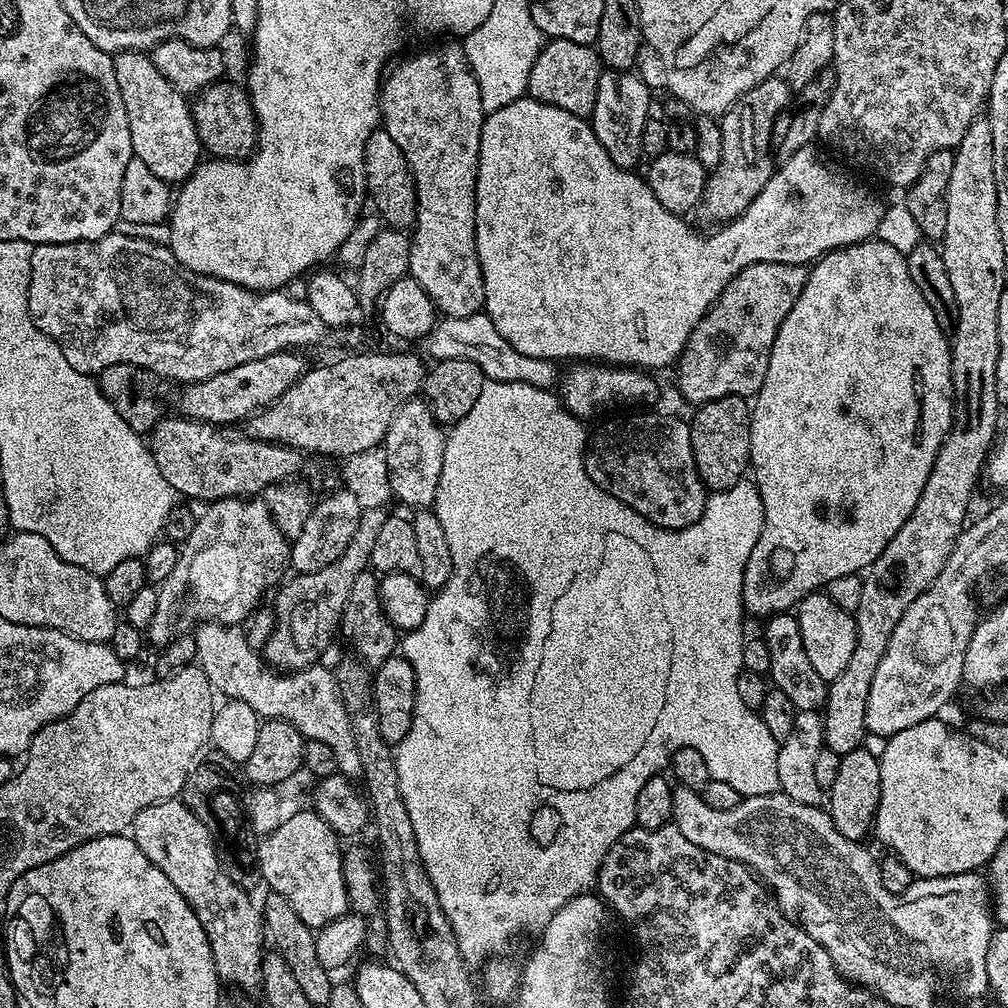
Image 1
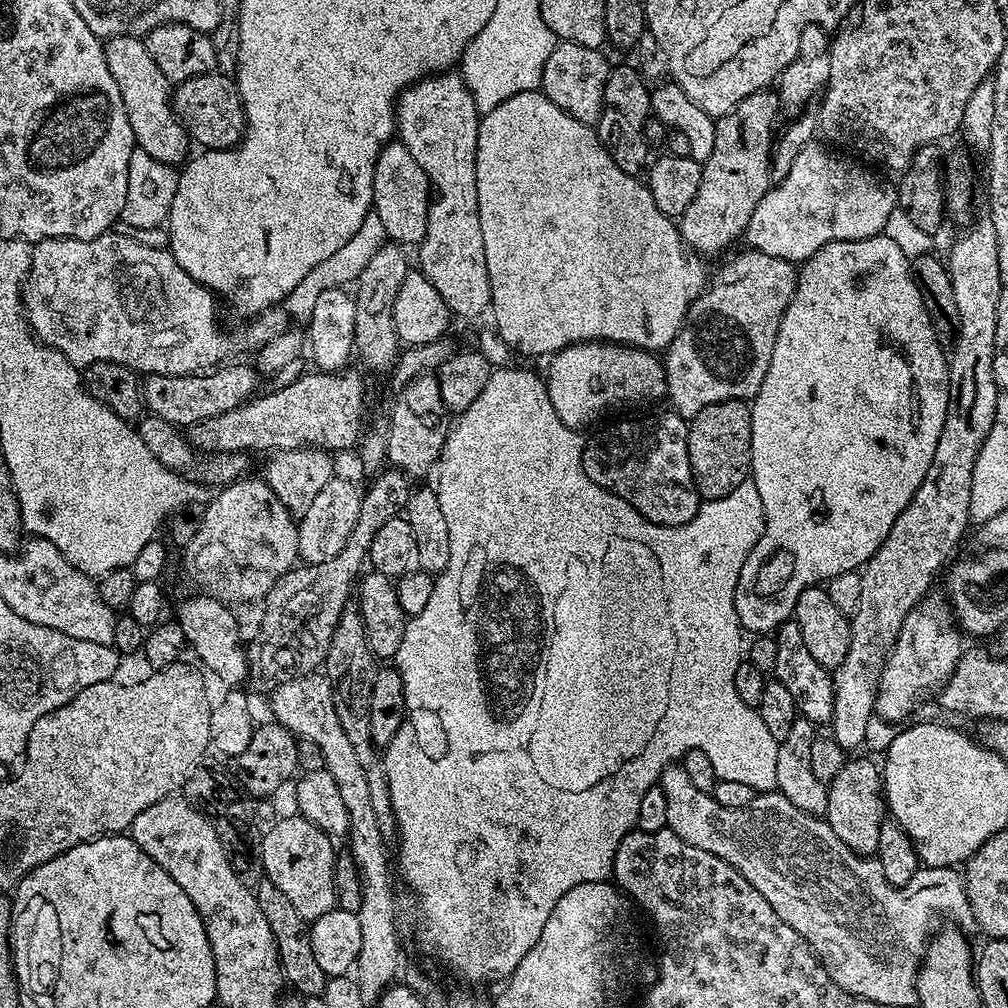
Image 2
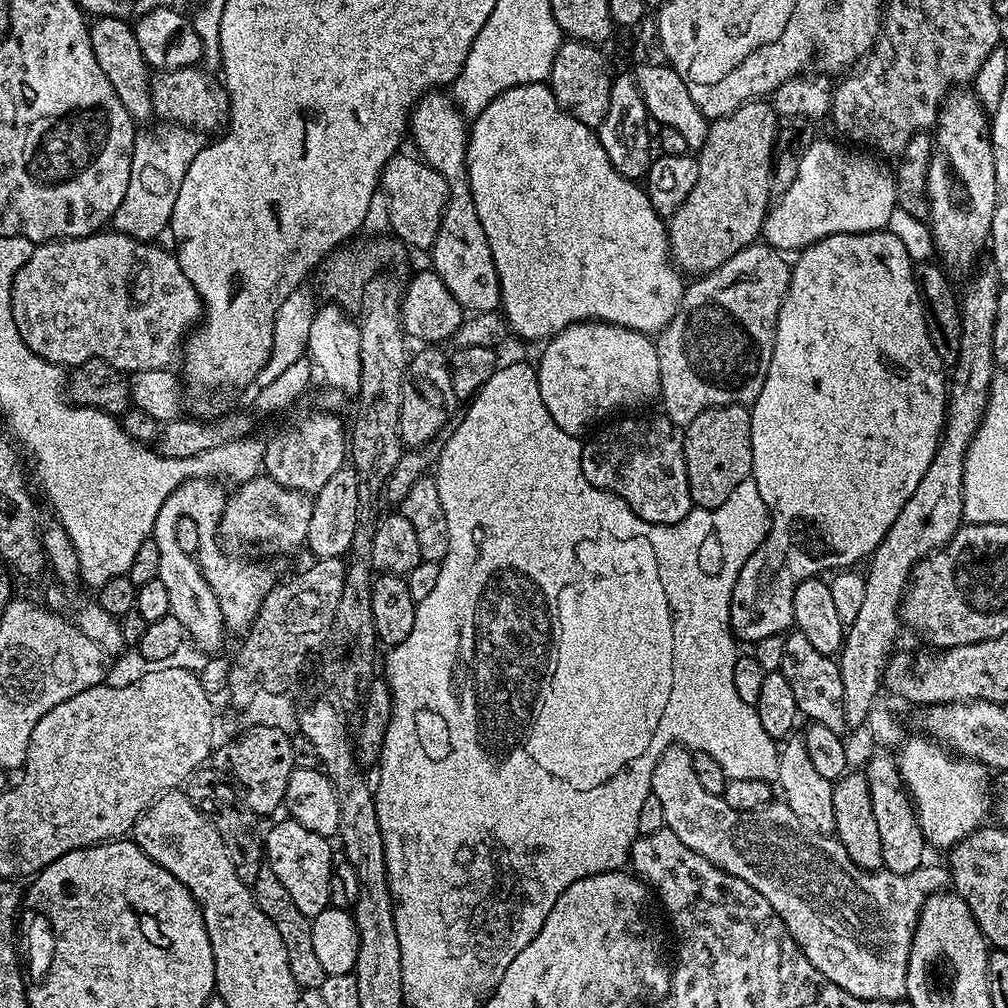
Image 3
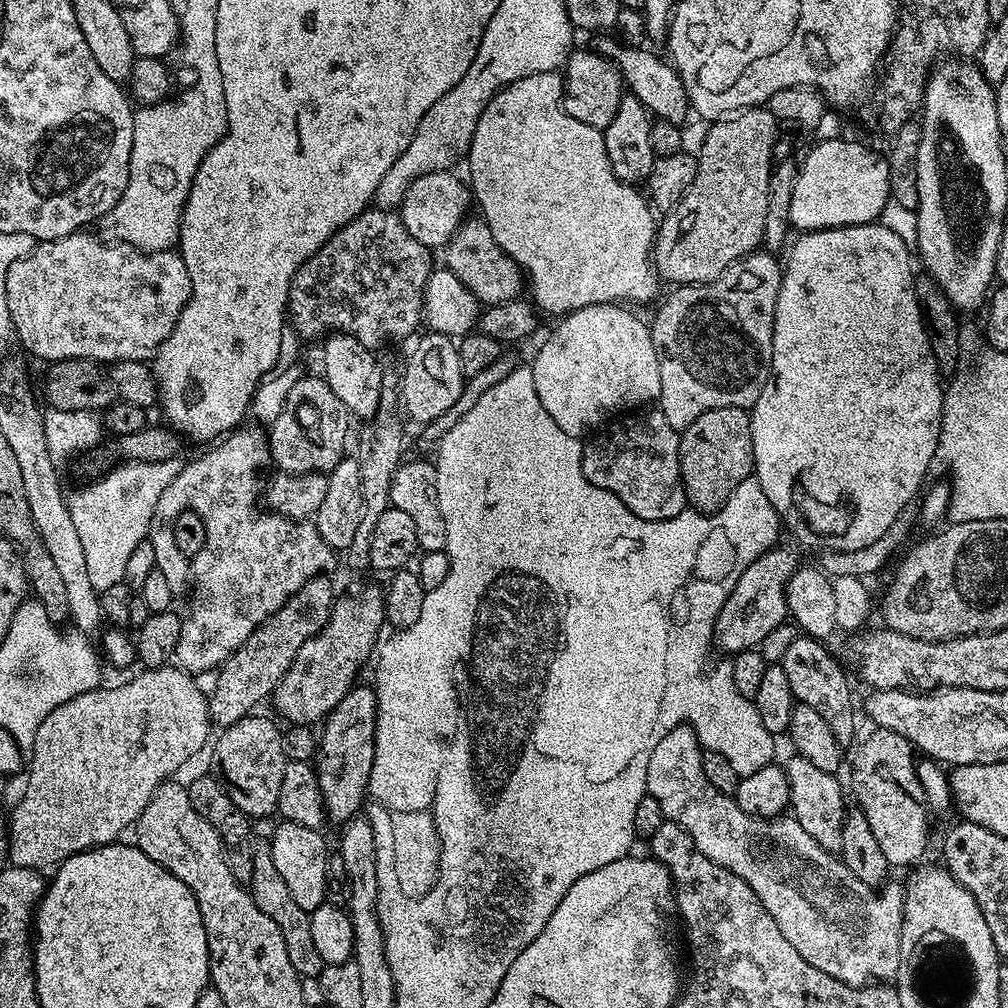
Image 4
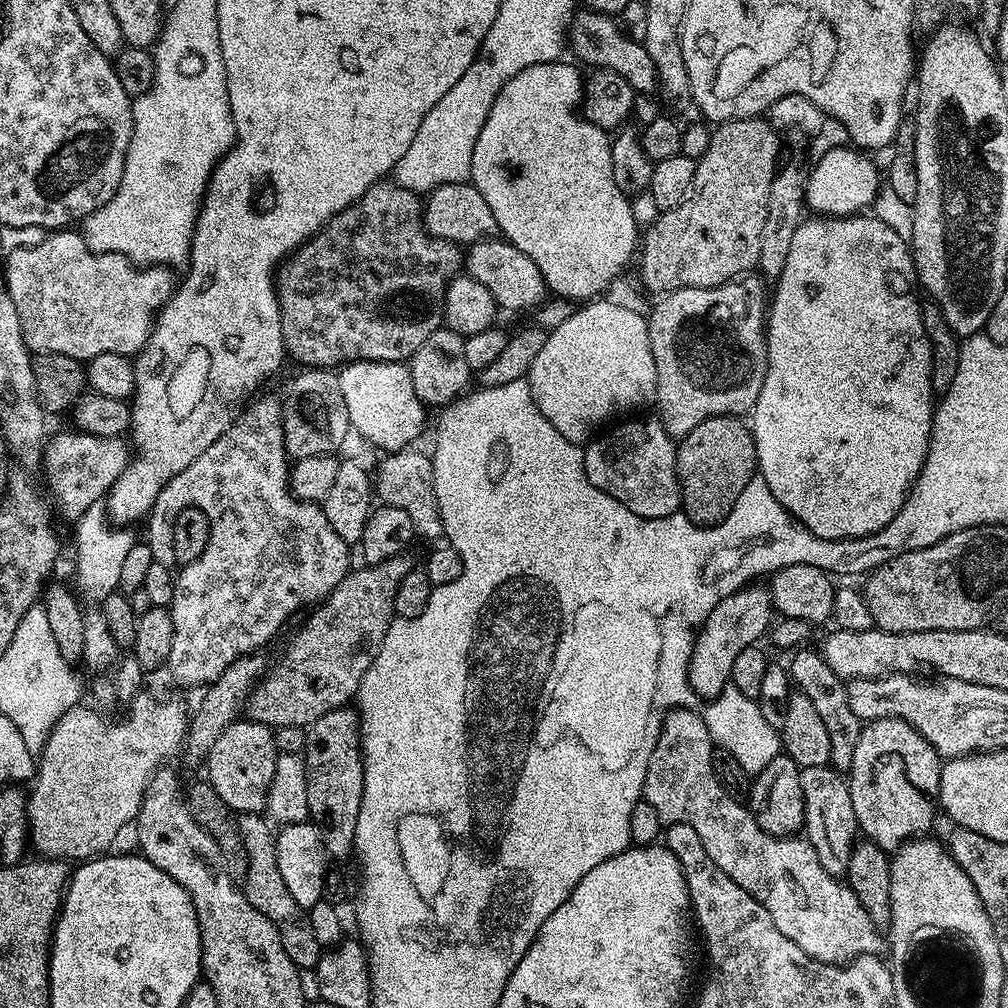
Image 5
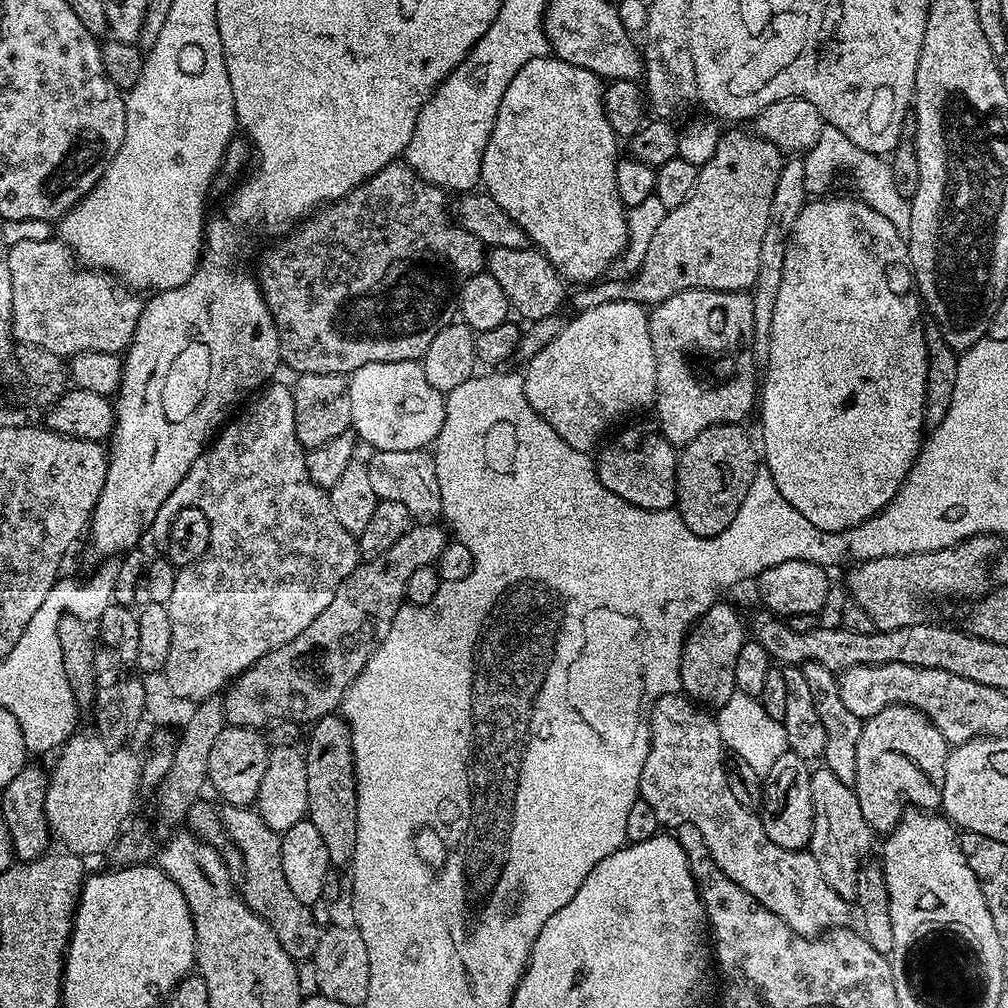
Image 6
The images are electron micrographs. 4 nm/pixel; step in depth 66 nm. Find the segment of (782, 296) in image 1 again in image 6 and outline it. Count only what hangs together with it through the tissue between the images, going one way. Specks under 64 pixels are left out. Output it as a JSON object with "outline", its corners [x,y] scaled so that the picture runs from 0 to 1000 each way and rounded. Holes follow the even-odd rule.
{"outline":[[[689,286],[661,296],[643,310],[645,343],[651,352],[650,420],[655,430],[668,440],[685,439],[696,427],[709,421],[733,421],[741,418],[742,408],[752,401],[752,358],[746,348],[748,335],[748,300],[742,290],[713,290]]]}

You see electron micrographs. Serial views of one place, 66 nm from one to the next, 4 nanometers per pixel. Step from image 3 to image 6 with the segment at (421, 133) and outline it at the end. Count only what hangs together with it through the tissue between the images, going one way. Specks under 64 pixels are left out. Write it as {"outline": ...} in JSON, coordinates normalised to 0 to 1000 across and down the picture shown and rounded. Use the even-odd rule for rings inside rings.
{"outline":[[[531,245],[522,246],[488,246],[482,254],[482,269],[494,280],[502,292],[507,309],[517,313],[520,319],[542,315],[557,309],[562,302],[562,279],[543,254]]]}

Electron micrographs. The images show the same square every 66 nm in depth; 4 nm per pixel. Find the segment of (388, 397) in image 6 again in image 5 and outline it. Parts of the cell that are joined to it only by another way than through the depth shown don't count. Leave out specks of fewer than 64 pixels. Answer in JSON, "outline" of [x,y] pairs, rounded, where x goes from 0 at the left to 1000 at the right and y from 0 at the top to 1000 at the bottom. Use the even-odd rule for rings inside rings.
{"outline":[[[350,357],[342,360],[335,368],[336,387],[342,396],[345,419],[348,426],[361,433],[369,441],[379,448],[396,447],[406,443],[408,437],[417,433],[421,425],[423,403],[411,387],[409,370],[404,360],[375,360],[370,357]]]}

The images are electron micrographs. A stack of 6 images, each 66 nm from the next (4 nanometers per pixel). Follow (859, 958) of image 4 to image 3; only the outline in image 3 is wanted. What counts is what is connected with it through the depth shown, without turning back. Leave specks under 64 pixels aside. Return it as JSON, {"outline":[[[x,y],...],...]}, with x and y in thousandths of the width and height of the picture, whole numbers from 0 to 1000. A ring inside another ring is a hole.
{"outline":[[[679,740],[660,742],[658,748],[651,751],[646,789],[651,790],[657,800],[660,821],[673,827],[685,843],[692,843],[692,847],[708,855],[708,859],[728,867],[728,871],[736,871],[736,875],[744,875],[744,879],[764,895],[772,911],[776,911],[796,946],[800,946],[800,950],[804,950],[807,958],[815,962],[827,978],[835,978],[835,982],[847,986],[847,990],[898,991],[899,958],[909,916],[921,891],[941,876],[939,860],[933,858],[932,861],[921,855],[898,869],[878,863],[855,863],[843,855],[843,847],[835,843],[828,828],[809,825],[792,812],[792,808],[788,808],[788,804],[784,804],[782,798],[767,796],[748,806],[720,800],[717,790],[702,787],[692,776],[687,746]]]}

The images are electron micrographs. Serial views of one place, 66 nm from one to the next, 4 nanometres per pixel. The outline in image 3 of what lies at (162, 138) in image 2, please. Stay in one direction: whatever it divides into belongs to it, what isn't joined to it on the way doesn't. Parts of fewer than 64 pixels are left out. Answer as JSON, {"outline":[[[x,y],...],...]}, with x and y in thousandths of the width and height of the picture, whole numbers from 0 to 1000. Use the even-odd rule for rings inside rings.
{"outline":[[[97,16],[90,21],[87,33],[93,58],[97,58],[97,65],[101,65],[101,73],[105,73],[109,85],[113,85],[113,93],[117,93],[132,120],[152,118],[151,98],[147,92],[149,68],[143,61],[141,46],[137,46],[134,27],[126,20]]]}

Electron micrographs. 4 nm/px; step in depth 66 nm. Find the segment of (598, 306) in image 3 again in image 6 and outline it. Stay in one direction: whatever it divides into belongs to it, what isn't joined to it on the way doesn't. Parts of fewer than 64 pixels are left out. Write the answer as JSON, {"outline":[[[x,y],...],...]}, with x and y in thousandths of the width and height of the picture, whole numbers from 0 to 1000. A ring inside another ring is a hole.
{"outline":[[[547,54],[530,57],[526,62],[522,62],[522,65],[518,65],[518,69],[514,69],[514,73],[510,73],[510,77],[506,77],[506,85],[502,85],[502,93],[498,93],[498,105],[494,105],[494,117],[490,121],[490,129],[485,131],[482,149],[478,153],[476,183],[479,189],[488,194],[490,200],[494,200],[494,204],[498,204],[498,208],[506,212],[506,216],[510,216],[510,220],[514,220],[514,224],[523,232],[525,239],[543,254],[544,259],[561,279],[567,281],[568,278],[568,283],[571,284],[582,284],[596,277],[616,257],[616,250],[622,244],[621,207],[613,196],[613,188],[609,181],[613,158],[611,152],[613,136],[599,111],[599,89],[600,84],[595,76],[585,69],[577,69],[577,65],[569,65]]]}

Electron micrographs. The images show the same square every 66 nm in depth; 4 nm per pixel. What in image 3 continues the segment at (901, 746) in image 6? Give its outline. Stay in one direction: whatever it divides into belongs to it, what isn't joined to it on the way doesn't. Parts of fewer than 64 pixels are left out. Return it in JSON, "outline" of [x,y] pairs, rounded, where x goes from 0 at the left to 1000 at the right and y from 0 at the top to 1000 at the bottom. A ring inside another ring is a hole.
{"outline":[[[881,744],[869,745],[873,746],[862,752],[859,769],[863,780],[863,796],[867,796],[867,813],[871,827],[874,828],[876,857],[878,864],[898,869],[916,860],[919,853],[917,845],[921,843],[921,837],[909,814],[909,801],[905,799],[905,792],[893,776],[890,751]]]}

